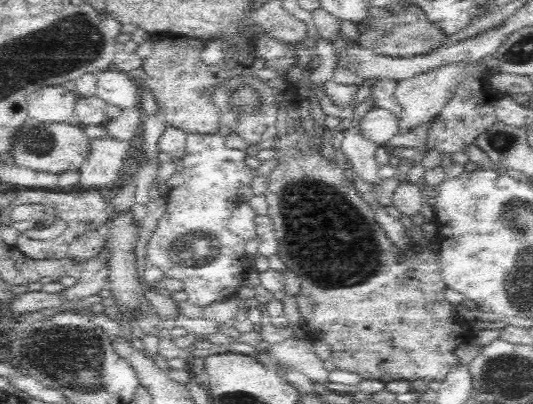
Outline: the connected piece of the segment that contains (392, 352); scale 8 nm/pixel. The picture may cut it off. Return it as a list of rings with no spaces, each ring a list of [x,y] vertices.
[[[280,99],[273,101],[275,107],[275,134],[271,137],[271,149],[274,149],[274,161],[276,165],[272,167],[272,171],[268,175],[260,175],[266,181],[266,189],[264,189],[265,200],[268,203],[267,214],[271,218],[273,225],[273,235],[278,242],[278,257],[282,259],[282,263],[287,266],[287,269],[292,271],[301,282],[301,291],[296,298],[298,312],[309,326],[312,339],[326,339],[326,333],[336,333],[336,345],[330,345],[330,358],[332,358],[335,369],[342,371],[352,371],[358,373],[362,379],[379,379],[382,383],[388,381],[414,381],[414,379],[442,381],[450,365],[458,361],[458,357],[453,353],[456,347],[456,340],[460,335],[466,335],[470,331],[462,331],[464,325],[456,321],[452,313],[452,305],[447,302],[444,297],[444,291],[447,286],[441,279],[441,266],[438,256],[438,251],[422,249],[422,252],[412,254],[412,251],[407,248],[406,251],[399,251],[393,246],[386,233],[378,224],[369,205],[357,194],[352,183],[348,181],[338,163],[336,156],[326,157],[322,153],[322,139],[316,135],[315,130],[303,126],[300,119],[296,116],[296,111],[292,106],[284,108],[284,104]]]

